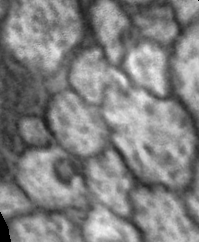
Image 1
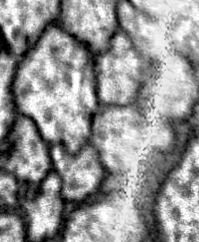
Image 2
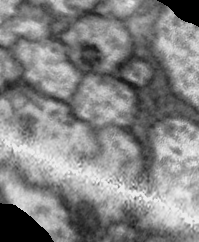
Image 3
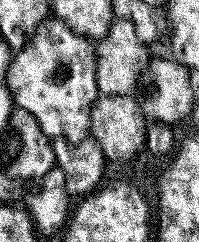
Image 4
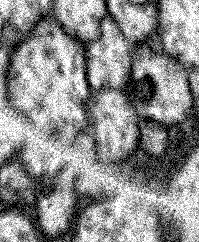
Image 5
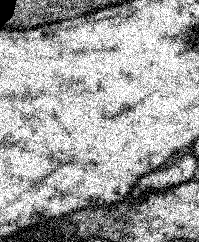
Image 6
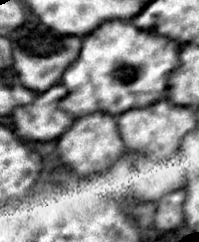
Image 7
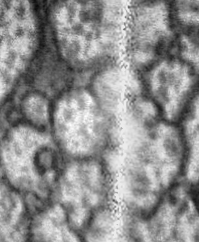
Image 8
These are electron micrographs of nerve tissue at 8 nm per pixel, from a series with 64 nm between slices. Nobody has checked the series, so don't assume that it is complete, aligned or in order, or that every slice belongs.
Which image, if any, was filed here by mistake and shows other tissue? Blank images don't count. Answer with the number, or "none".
6

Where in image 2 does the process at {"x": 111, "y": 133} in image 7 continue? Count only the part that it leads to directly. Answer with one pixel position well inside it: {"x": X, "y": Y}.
{"x": 118, "y": 133}

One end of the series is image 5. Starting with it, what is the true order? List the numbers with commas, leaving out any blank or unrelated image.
5, 1, 8, 2, 3, 4, 7

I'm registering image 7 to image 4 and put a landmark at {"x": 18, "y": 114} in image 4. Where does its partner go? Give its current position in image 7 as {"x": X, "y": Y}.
{"x": 75, "y": 43}

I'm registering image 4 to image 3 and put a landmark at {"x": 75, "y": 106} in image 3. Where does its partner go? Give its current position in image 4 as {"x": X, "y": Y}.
{"x": 100, "y": 104}

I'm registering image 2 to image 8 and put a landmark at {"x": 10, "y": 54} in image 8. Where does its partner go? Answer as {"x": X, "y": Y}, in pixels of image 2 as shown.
{"x": 189, "y": 191}

